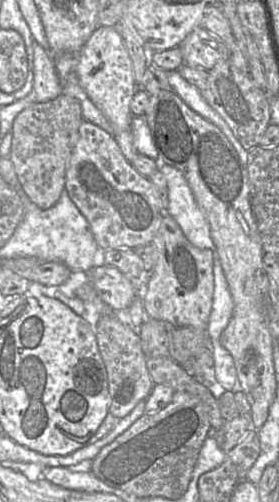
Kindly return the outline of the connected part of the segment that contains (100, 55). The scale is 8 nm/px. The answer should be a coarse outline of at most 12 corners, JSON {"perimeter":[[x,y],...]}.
{"perimeter":[[98,26],[76,75],[133,162],[137,85],[125,42]]}

